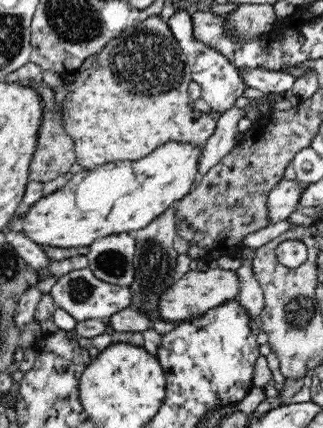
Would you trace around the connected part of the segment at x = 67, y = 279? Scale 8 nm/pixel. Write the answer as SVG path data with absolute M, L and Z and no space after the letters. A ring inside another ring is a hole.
M88 267L62 275L52 287L50 295L56 306L68 312L76 321L110 318L113 314L128 307L132 298L131 290L128 287L104 282L96 278Z

